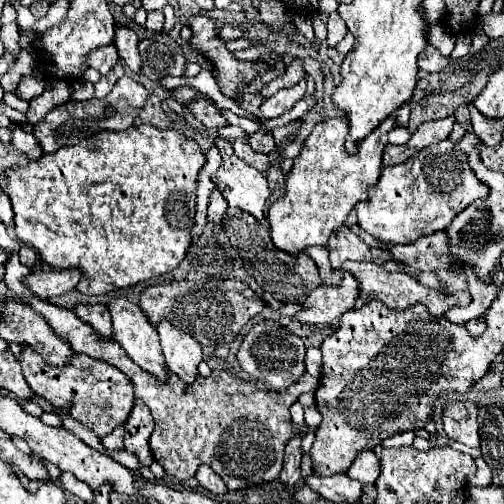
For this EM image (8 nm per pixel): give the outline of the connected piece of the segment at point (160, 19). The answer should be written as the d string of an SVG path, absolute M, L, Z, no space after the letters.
M152 11L147 14L145 27L152 33L158 33L164 24L164 15L162 11Z

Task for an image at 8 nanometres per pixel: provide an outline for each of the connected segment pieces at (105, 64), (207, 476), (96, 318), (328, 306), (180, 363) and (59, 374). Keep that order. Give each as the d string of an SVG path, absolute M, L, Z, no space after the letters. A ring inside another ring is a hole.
M110 43L108 47L96 47L96 51L90 51L86 55L88 67L96 69L102 75L106 75L114 67L116 61L118 61L118 51L116 51L114 43Z
M200 465L200 467L198 467L196 479L198 479L198 483L200 483L204 489L208 489L212 495L222 495L222 493L226 493L224 481L222 481L220 475L216 475L216 473L212 471L212 467L208 467L208 465Z
M100 303L78 305L74 309L74 313L80 319L84 319L86 323L90 323L100 337L112 337L112 319L110 319L110 313L104 305L100 305Z
M344 275L342 283L338 287L326 287L320 285L316 291L312 291L304 303L304 311L298 313L294 319L300 323L328 323L346 311L354 307L354 301L358 297L358 283L352 275Z
M168 319L158 323L158 333L170 371L174 371L184 383L192 383L198 375L196 365L202 361L200 343L192 337L192 333L174 327Z
M22 347L18 361L34 393L42 395L54 407L70 407L68 413L74 419L78 419L82 425L90 427L100 439L106 437L114 427L122 425L134 407L132 381L120 369L108 363L102 363L100 359L92 359L88 355L72 355L72 359L68 361L68 367L48 367L48 363L44 363L44 359L40 359L40 355L32 351L32 347ZM62 397L70 397L72 403L66 403L66 405L60 403Z

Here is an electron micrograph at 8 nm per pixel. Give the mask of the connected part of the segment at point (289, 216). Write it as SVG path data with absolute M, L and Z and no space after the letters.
M332 117L318 121L308 135L304 149L294 159L294 167L286 177L286 197L272 203L268 211L270 237L274 245L290 255L304 251L310 245L326 245L330 233L344 225L358 201L364 201L366 189L378 183L382 171L382 153L388 145L388 131L396 127L390 117L376 131L358 143L358 153L348 155L344 143L348 137L348 117Z

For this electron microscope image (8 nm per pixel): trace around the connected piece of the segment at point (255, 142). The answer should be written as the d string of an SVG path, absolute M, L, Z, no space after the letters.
M258 131L250 137L250 147L262 153L270 153L274 149L274 137L270 131Z

